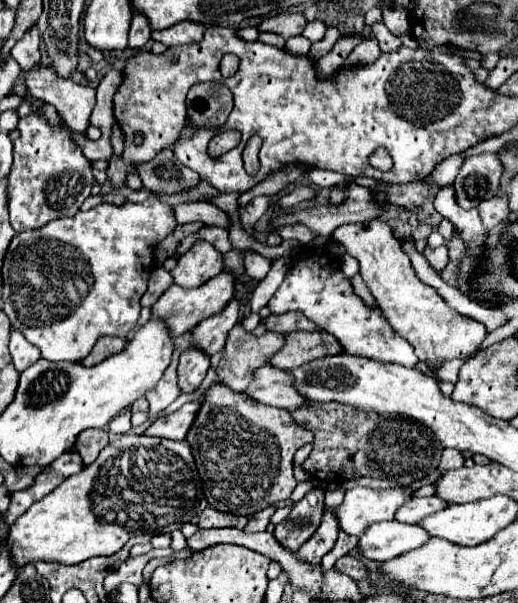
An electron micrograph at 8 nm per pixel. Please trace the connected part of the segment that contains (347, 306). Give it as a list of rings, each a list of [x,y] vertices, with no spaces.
[[[316,249],[314,255],[302,255],[300,261],[292,263],[282,285],[268,301],[268,309],[276,315],[286,311],[302,311],[322,331],[334,335],[350,355],[370,357],[382,363],[398,363],[404,367],[414,367],[418,363],[410,343],[392,331],[380,311],[368,309],[364,301],[354,295],[352,283],[324,249]]]

